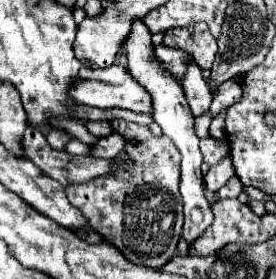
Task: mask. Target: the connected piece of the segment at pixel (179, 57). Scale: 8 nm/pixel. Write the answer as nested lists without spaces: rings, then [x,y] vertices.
[[[154,45],[154,55],[158,55],[158,59],[162,59],[170,71],[174,71],[174,79],[178,79],[178,83],[182,81],[182,75],[186,75],[186,63],[192,63],[192,57],[186,51],[170,49],[164,45]]]

